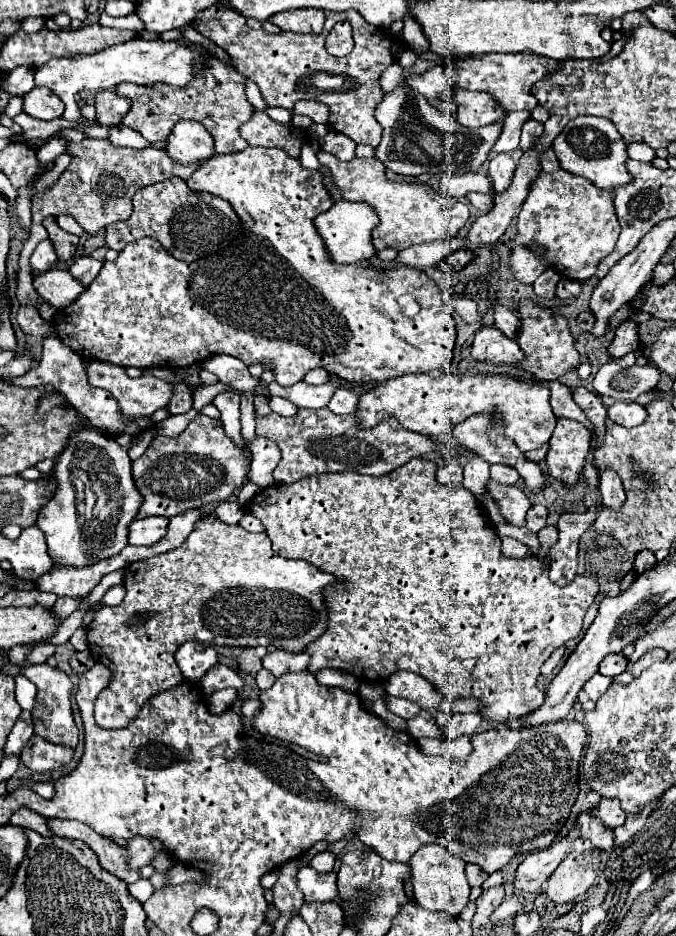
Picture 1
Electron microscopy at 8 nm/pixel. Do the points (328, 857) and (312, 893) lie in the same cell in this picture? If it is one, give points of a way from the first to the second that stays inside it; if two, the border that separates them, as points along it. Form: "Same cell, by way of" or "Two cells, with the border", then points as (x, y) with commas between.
Two cells, with the border (309, 865), (316, 872), (319, 873), (333, 872)

